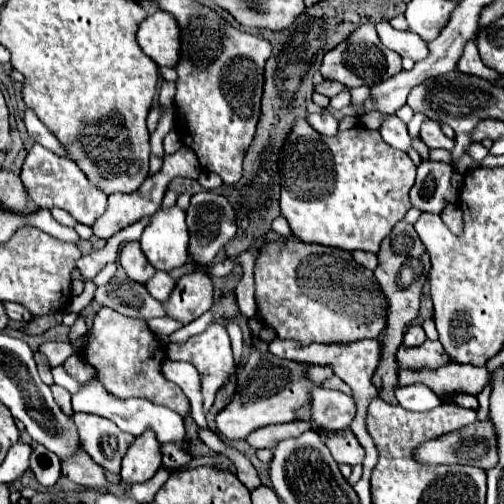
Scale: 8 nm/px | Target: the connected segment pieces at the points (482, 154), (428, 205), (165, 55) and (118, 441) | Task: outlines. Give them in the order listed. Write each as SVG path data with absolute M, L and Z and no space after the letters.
M479 142L472 143L466 152L477 163L480 163L489 154L489 150Z
M421 161L417 181L409 193L411 205L423 213L441 213L449 203L457 201L457 191L451 187L453 169L449 163Z
M165 11L147 15L137 29L137 43L157 65L175 67L179 61L179 27Z
M75 413L73 421L79 429L79 441L83 449L91 455L91 459L103 469L119 473L121 459L135 437L119 431L119 427L99 415Z

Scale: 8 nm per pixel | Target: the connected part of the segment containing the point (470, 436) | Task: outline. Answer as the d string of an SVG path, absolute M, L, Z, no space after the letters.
M487 417L485 421L475 421L463 429L457 429L455 433L447 433L439 439L427 441L423 443L417 451L415 457L423 463L431 463L431 465L449 465L449 463L461 463L461 465L471 465L471 467L479 467L483 471L489 471L495 467L495 463L499 463L499 449L497 449L497 435L495 435L495 427L491 423L491 417Z

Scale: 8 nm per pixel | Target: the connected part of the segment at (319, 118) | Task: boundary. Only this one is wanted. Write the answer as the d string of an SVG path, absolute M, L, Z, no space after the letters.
M311 113L307 121L311 123L313 129L317 129L323 135L335 135L339 127L339 119L333 117L331 113Z

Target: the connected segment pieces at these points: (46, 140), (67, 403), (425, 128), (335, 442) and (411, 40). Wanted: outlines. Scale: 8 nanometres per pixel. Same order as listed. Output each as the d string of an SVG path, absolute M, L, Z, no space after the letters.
M31 109L25 111L25 127L27 127L27 133L29 133L29 137L31 137L33 141L41 143L45 149L53 151L55 155L67 157L67 159L73 161L73 157L69 155L69 151L67 151L67 149L57 141L57 137L37 119L37 115L35 115Z
M51 385L51 391L53 391L53 397L55 397L55 401L57 401L57 405L61 407L61 411L65 413L65 415L73 415L73 409L71 404L71 393L67 391L67 389L63 389L63 387L59 387L59 385Z
M425 119L425 121L423 121L419 136L421 141L423 141L429 149L439 149L439 147L443 147L443 149L453 149L453 145L455 145L453 139L449 139L449 137L443 135L439 123L435 123L435 121L431 121L431 119Z
M351 427L329 433L325 439L325 445L329 447L337 463L347 463L353 467L353 465L361 465L365 459L365 451L363 447L359 447L359 441L355 439L355 433L351 431Z
M387 21L377 23L375 27L377 27L381 43L387 49L397 51L401 57L411 57L413 61L421 61L429 55L429 45L419 35L411 31L397 31Z

